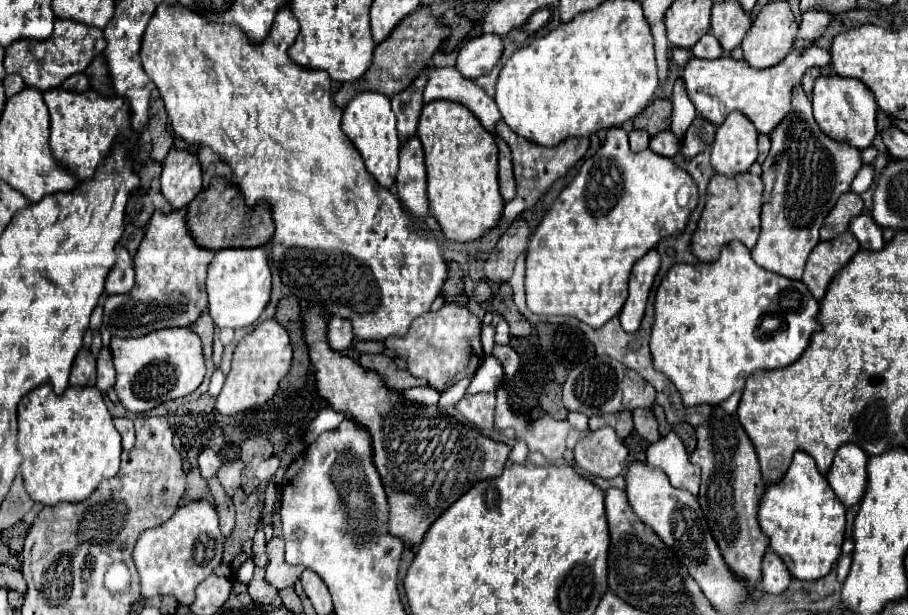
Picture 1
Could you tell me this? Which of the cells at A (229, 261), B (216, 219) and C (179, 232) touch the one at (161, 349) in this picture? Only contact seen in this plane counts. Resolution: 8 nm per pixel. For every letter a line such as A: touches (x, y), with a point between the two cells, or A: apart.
A: apart
B: apart
C: touches (150, 332)

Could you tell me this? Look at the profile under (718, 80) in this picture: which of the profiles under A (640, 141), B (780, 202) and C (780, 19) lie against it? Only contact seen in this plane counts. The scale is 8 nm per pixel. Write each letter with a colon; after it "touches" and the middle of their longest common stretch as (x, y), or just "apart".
A: apart
B: touches (787, 112)
C: touches (765, 68)

